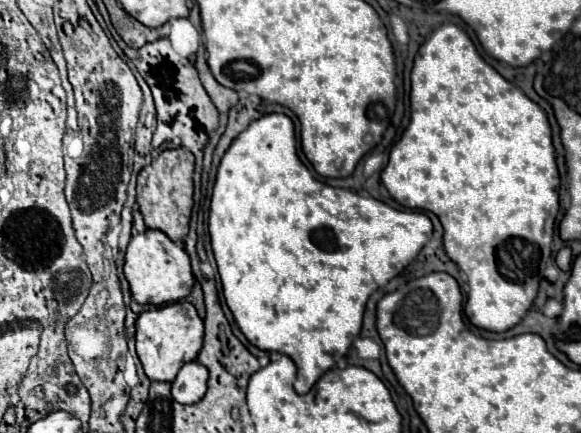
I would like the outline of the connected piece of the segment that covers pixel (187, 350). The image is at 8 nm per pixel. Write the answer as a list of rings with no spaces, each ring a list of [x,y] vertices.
[[[176,301],[144,311],[136,319],[136,353],[150,381],[172,381],[182,365],[196,359],[202,349],[202,337],[204,323],[188,301]]]

